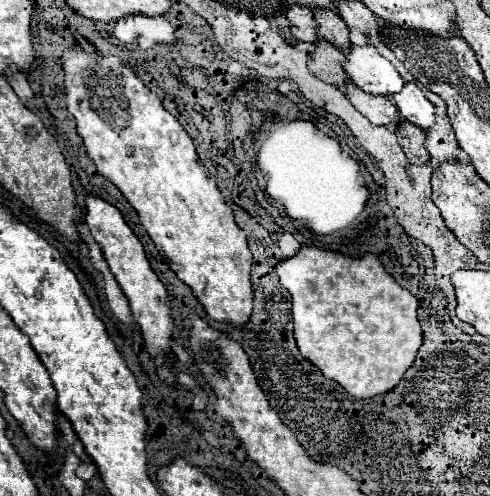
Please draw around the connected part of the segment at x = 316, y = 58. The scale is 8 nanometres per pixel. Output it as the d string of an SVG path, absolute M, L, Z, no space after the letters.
M318 40L314 46L316 46L314 52L308 56L310 72L316 78L344 90L344 86L352 82L348 80L348 74L344 70L344 54L326 40Z

